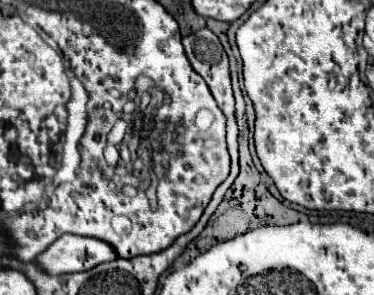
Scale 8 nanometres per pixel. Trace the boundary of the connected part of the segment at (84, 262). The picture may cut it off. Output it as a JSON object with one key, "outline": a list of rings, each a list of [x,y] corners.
{"outline":[[[65,234],[57,238],[45,252],[41,252],[35,262],[45,274],[67,274],[67,272],[85,272],[101,262],[117,258],[113,248],[107,242]]]}

